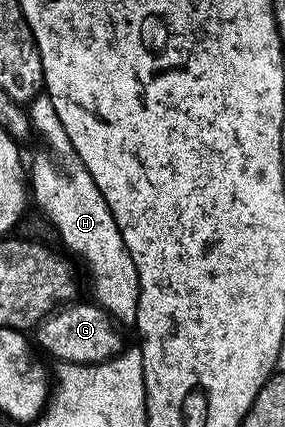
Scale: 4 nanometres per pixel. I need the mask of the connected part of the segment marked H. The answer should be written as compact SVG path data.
M40 95L30 102L29 125L34 132L35 129L39 132L40 139L51 152L51 157L47 153L37 154L35 162L29 165L29 193L34 204L35 201L39 204L48 223L59 232L62 248L72 258L80 257L87 264L91 272L91 289L95 292L94 304L110 313L120 326L134 326L139 302L137 267L125 247L125 239L113 219L113 211L109 211L97 183L93 183L89 171L76 157L50 97Z

